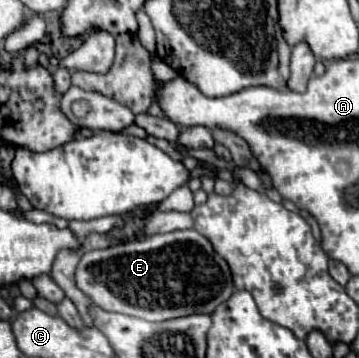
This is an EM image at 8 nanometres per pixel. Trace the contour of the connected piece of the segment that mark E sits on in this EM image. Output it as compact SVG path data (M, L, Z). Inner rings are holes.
M195 229L171 231L139 241L125 241L107 249L87 251L77 265L75 281L97 307L147 321L209 315L233 293L227 263Z

